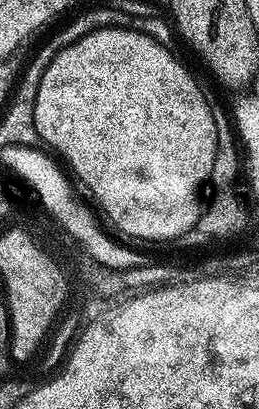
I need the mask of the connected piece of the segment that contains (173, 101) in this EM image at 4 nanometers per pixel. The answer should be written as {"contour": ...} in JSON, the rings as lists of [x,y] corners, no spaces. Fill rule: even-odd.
{"contour":[[[133,26],[105,27],[80,37],[80,41],[60,49],[60,53],[56,53],[56,57],[52,57],[48,69],[44,69],[44,77],[40,77],[40,89],[36,93],[36,101],[34,102],[36,133],[40,133],[43,144],[69,168],[72,175],[72,170],[74,170],[75,176],[73,175],[73,178],[75,180],[78,178],[94,194],[95,201],[102,206],[101,214],[106,219],[114,215],[110,221],[111,224],[122,223],[124,230],[135,231],[136,233],[177,233],[178,230],[186,231],[186,226],[194,223],[192,209],[194,209],[196,185],[198,183],[208,183],[212,176],[212,165],[216,161],[218,138],[216,137],[216,121],[214,120],[215,108],[210,107],[205,93],[198,88],[198,83],[190,76],[189,69],[173,55],[175,52],[171,48],[160,45],[154,40],[154,36],[145,30],[142,30],[143,32],[134,30]]]}

